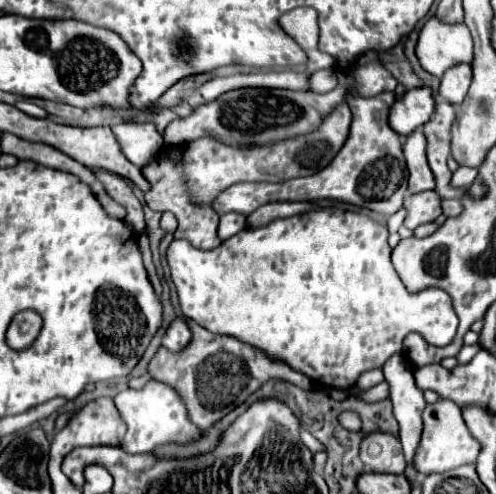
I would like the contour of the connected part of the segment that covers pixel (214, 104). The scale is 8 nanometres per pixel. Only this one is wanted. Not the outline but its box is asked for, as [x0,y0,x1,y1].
[164,69,350,145]

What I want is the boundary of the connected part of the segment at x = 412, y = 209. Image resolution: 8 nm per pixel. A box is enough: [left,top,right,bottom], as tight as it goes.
[404,191,442,229]

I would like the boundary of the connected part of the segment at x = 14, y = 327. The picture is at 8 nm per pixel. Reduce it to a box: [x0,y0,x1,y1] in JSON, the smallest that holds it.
[6,309,42,351]

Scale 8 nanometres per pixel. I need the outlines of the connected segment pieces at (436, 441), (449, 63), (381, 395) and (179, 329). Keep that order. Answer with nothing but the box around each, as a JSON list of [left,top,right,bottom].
[[414,399,480,475],[416,17,472,77],[358,381,388,399],[162,319,192,351]]

